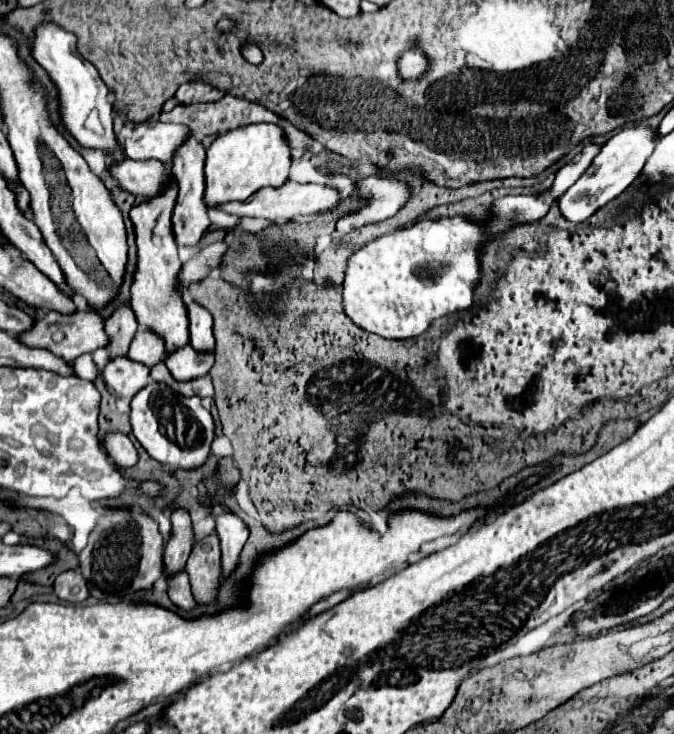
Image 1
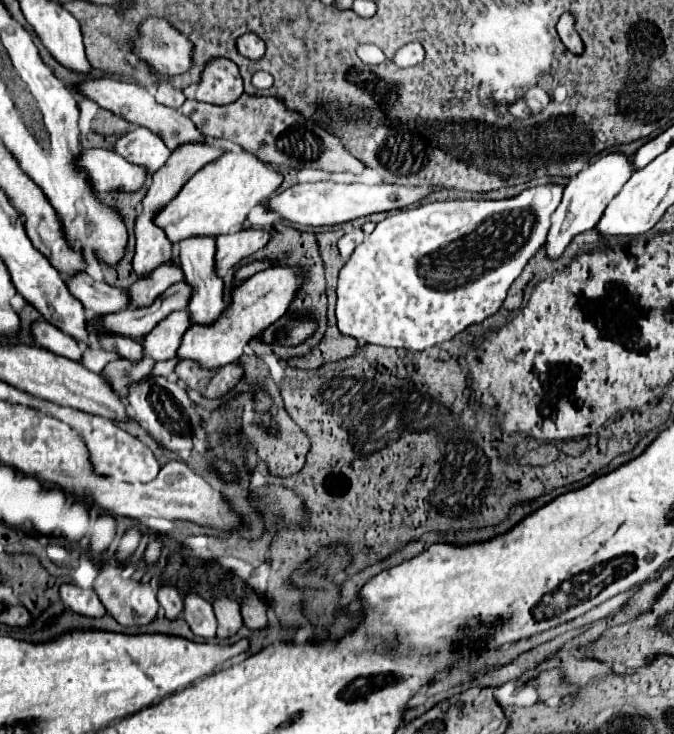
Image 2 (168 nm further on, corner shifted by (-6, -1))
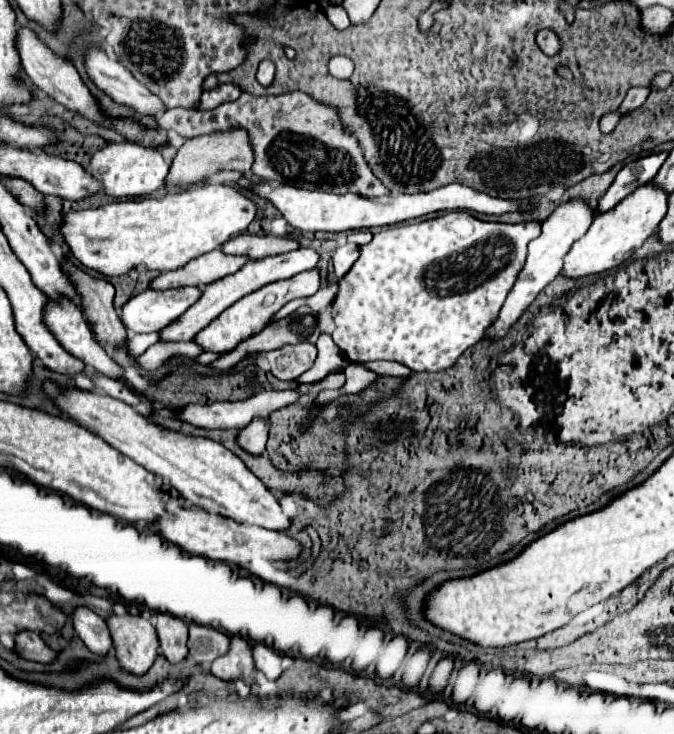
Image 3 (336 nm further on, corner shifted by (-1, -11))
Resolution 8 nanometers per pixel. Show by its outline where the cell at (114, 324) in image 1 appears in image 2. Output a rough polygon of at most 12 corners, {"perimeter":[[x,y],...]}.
{"perimeter":[[180,248],[173,259],[130,287],[134,305],[146,307],[170,285],[182,281]]}

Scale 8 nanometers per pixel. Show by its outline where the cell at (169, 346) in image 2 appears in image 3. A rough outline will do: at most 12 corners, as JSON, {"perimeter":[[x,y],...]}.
{"perimeter":[[313,249],[247,261],[207,283],[159,333],[191,341],[227,307],[267,283],[313,269]]}

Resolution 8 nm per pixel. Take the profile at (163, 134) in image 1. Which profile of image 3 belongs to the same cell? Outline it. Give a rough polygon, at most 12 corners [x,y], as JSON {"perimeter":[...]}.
{"perimeter":[[129,141],[93,155],[91,173],[111,197],[165,185],[169,163]]}

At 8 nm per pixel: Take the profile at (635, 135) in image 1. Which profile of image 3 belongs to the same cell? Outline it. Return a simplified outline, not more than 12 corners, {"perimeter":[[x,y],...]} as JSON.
{"perimeter":[[569,199],[529,243],[497,323],[505,337],[535,295],[559,275],[565,255],[591,227],[597,209]]}

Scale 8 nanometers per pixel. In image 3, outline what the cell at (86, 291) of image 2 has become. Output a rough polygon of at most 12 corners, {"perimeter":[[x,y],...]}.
{"perimeter":[[199,287],[143,291],[119,309],[129,333],[161,331]]}

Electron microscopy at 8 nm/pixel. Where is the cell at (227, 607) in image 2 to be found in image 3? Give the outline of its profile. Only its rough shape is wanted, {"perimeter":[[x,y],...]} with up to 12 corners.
{"perimeter":[[231,635],[229,651],[211,663],[219,679],[253,685],[249,641]]}

